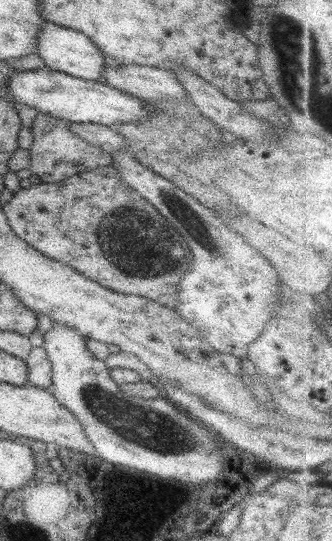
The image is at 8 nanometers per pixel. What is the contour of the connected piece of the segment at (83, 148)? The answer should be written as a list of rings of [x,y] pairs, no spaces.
[[[38,113],[31,124],[30,131],[33,140],[29,149],[28,170],[43,182],[58,183],[78,172],[109,165],[112,162],[109,152],[69,132],[67,121],[60,118]]]

